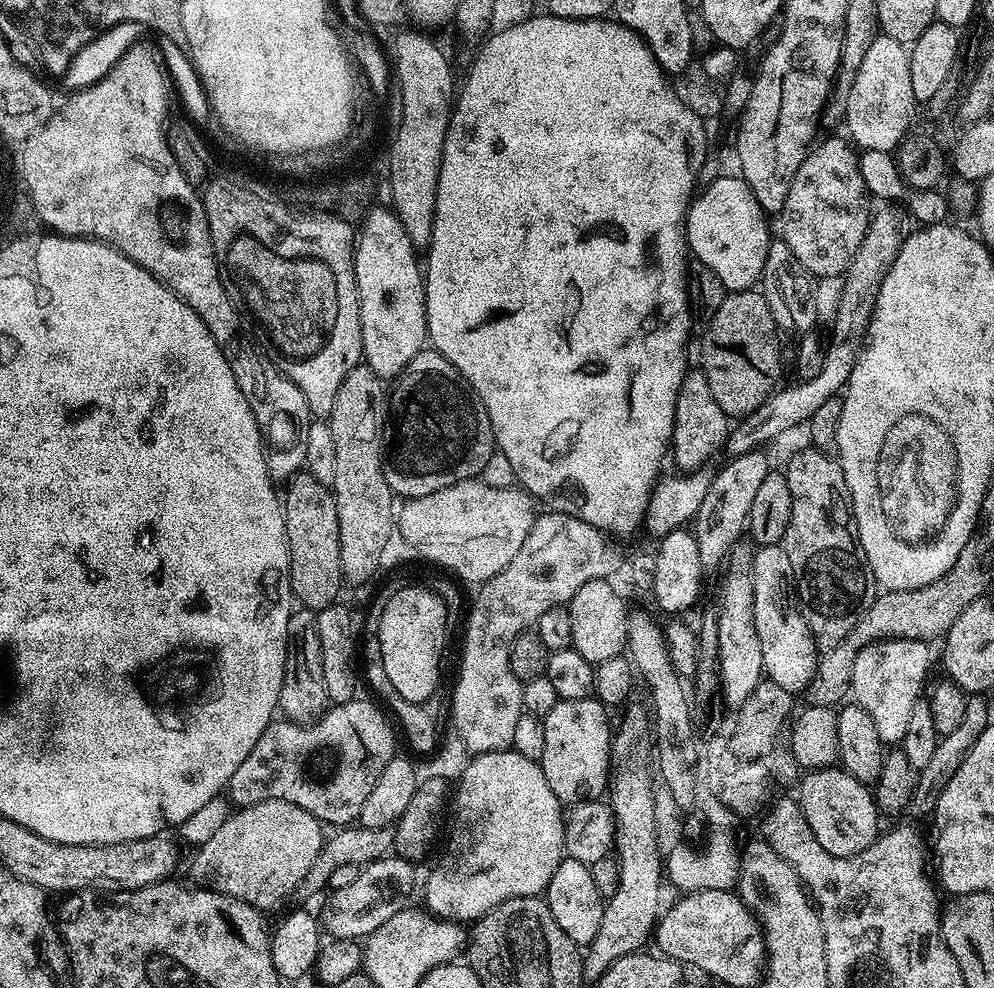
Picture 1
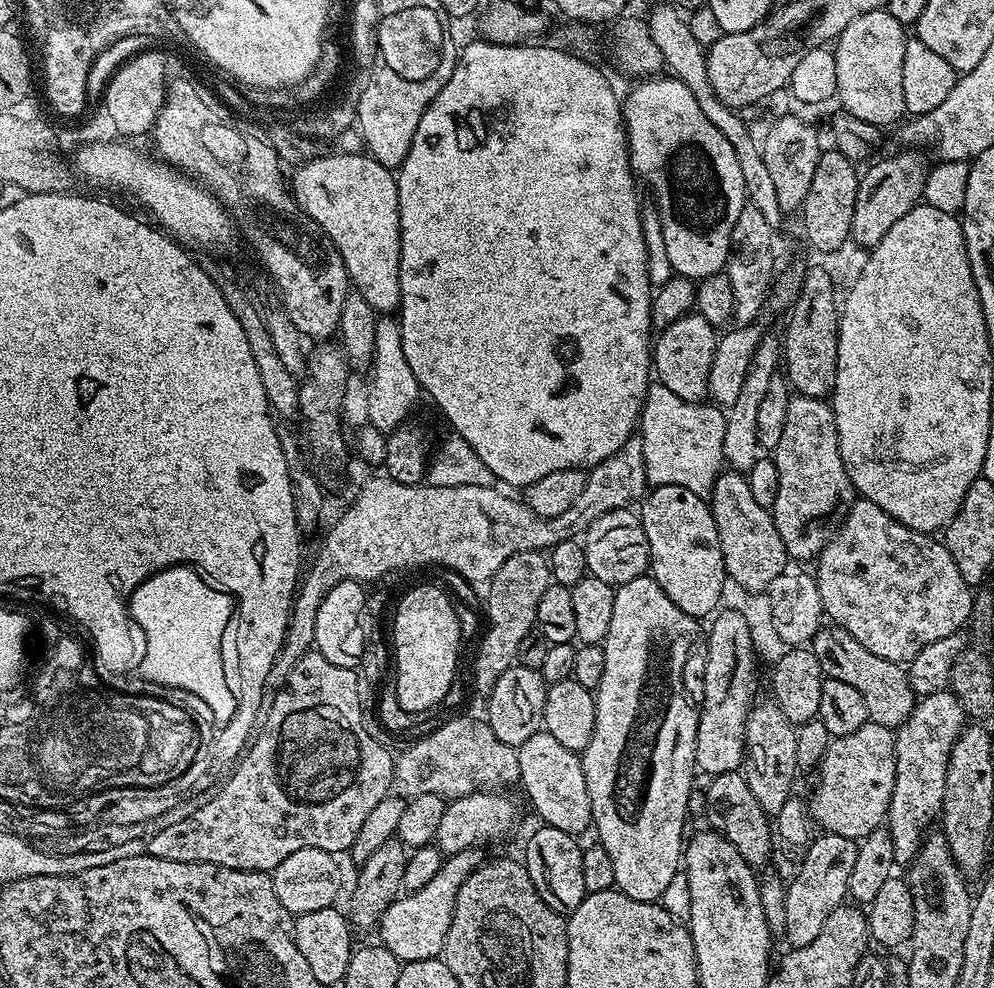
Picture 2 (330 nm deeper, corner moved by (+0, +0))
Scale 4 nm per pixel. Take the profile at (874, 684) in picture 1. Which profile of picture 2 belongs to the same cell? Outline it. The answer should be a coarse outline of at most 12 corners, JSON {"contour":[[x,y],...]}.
{"contour":[[860,498],[815,557],[823,615],[907,665],[961,631],[950,550]]}

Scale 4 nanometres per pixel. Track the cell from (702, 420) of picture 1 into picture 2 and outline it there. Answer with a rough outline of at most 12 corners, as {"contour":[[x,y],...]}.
{"contour":[[698,314],[659,329],[655,379],[688,403],[709,395],[717,329]]}

